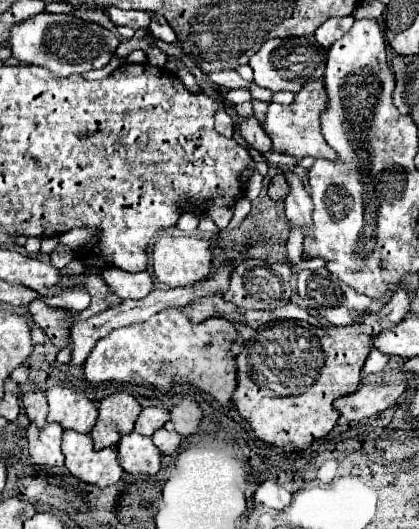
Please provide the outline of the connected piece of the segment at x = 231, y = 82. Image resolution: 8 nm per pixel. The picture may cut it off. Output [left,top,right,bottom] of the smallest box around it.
[206,70,250,88]

